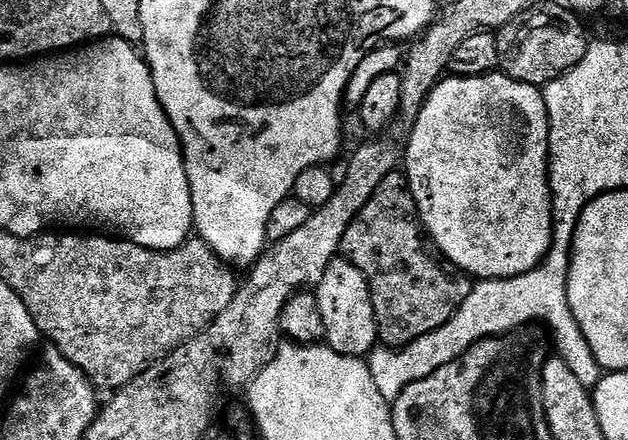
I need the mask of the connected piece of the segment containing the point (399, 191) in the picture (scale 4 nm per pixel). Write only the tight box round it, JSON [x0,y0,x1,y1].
[340,170,473,349]

